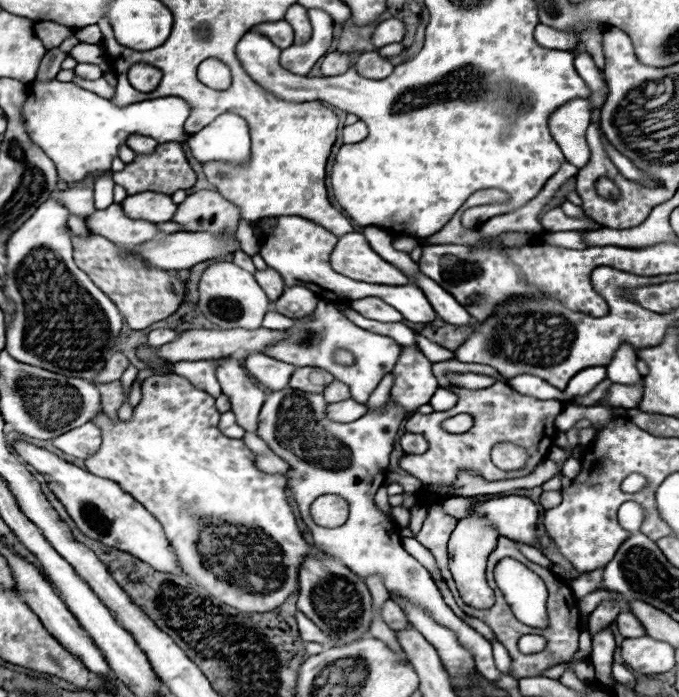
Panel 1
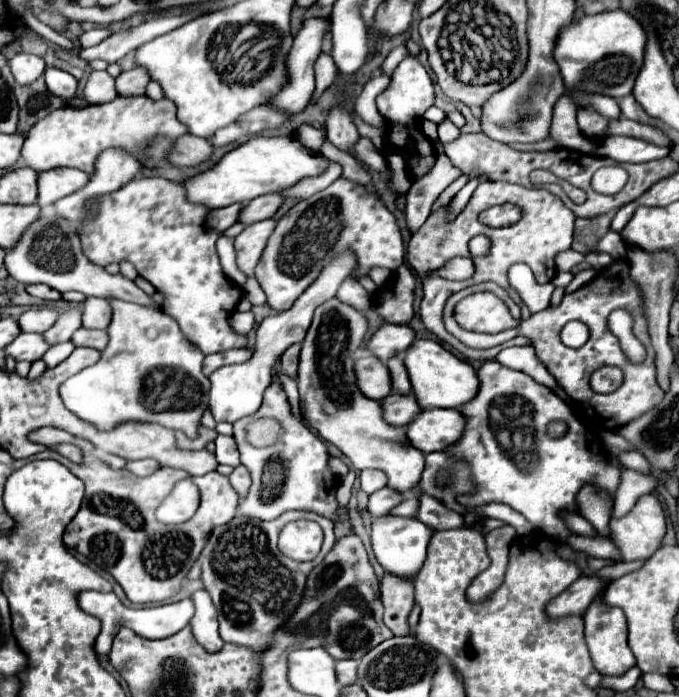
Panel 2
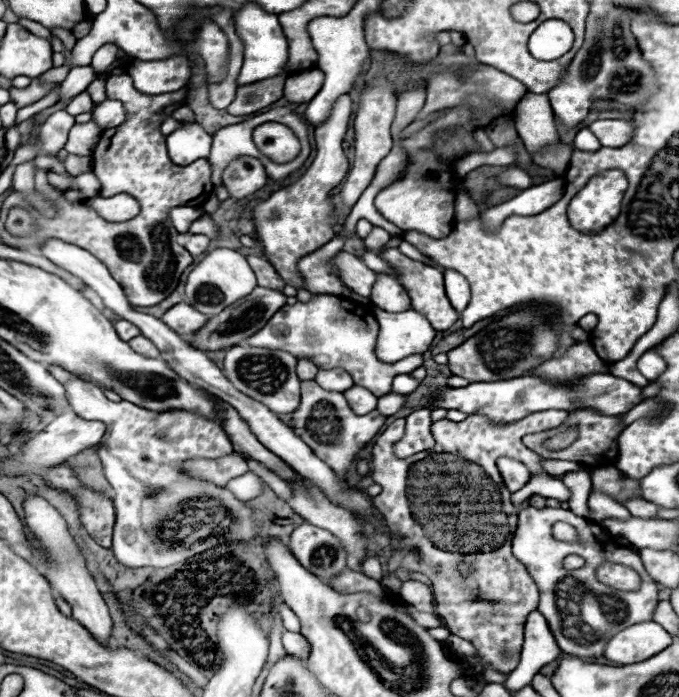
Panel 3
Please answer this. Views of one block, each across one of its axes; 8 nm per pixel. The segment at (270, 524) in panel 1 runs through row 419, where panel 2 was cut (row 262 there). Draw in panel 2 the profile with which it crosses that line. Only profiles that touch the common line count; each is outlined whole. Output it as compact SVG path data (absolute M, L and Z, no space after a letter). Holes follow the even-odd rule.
M158 176L132 178L126 186L122 186L122 190L114 190L102 198L92 198L88 202L88 210L94 216L82 220L82 230L80 230L86 258L90 258L94 264L100 266L106 266L110 262L130 260L138 270L138 274L146 278L160 294L164 294L164 304L162 304L164 312L180 324L182 334L204 354L214 354L230 348L244 348L248 344L248 336L238 334L228 320L238 300L242 298L242 290L222 272L216 254L216 240L220 234L206 230L204 216L208 214L208 208L200 204L190 204L178 182L170 182Z

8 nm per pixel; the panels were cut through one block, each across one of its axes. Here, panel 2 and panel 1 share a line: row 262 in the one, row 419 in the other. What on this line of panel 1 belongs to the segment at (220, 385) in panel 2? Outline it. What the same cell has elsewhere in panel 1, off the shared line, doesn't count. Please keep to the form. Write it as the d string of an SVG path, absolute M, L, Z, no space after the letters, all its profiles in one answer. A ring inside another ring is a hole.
M352 398L346 402L336 402L336 404L326 406L326 416L332 422L354 422L362 418L366 412L368 412L366 404L358 404Z

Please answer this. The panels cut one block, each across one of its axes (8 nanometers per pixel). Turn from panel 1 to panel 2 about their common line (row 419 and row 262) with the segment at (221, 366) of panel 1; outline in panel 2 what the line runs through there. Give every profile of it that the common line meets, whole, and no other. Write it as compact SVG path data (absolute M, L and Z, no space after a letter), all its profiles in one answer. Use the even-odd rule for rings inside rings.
M262 220L246 226L244 232L236 238L236 264L248 278L254 276L254 268L262 256L262 250L266 248L270 234L274 232L274 226L274 220Z

